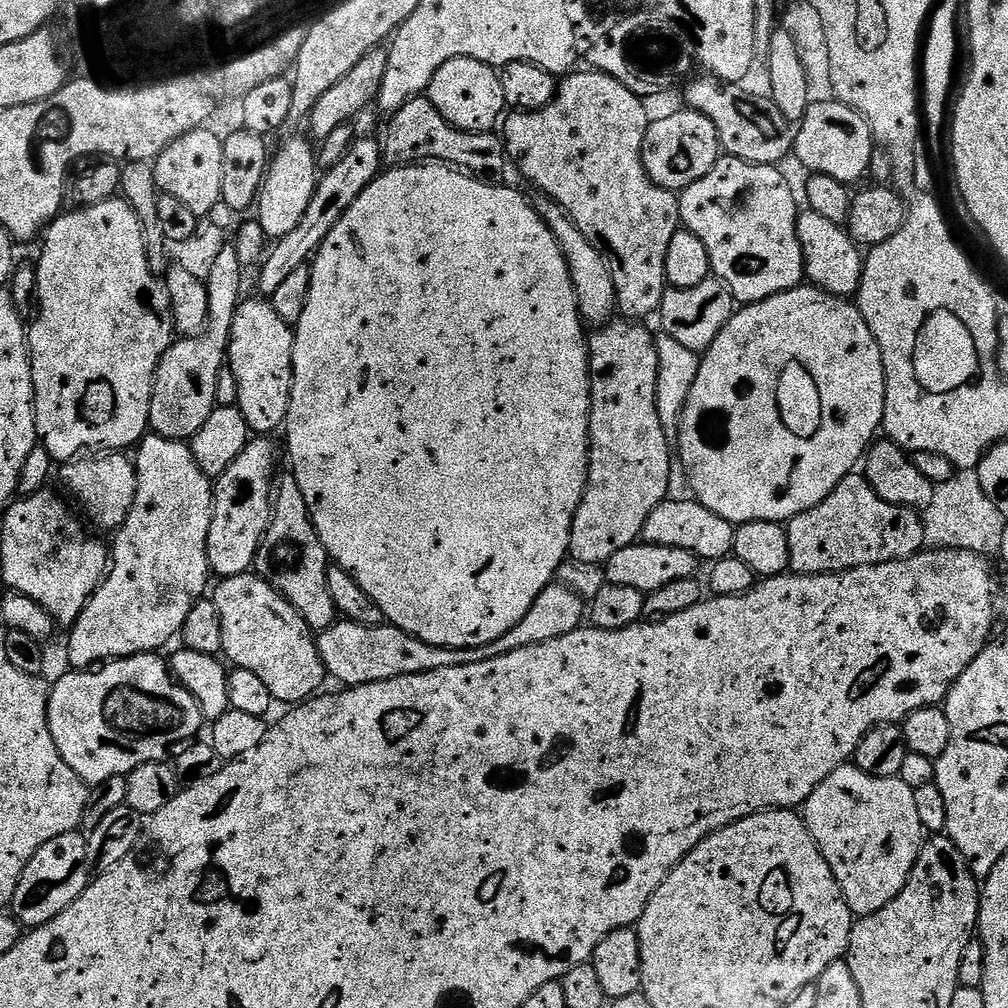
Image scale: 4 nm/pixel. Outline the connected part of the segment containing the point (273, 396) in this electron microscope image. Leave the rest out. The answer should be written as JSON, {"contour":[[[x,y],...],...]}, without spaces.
{"contour":[[[245,299],[234,314],[234,326],[228,339],[226,353],[227,367],[232,369],[234,378],[238,378],[238,398],[236,407],[246,418],[249,429],[256,434],[272,434],[272,431],[283,429],[288,418],[290,394],[292,393],[292,338],[293,329],[272,309],[267,299]]]}

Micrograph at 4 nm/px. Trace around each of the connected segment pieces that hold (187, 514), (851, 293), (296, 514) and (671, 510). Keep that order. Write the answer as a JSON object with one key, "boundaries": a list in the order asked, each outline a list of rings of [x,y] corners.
{"boundaries":[[[[155,434],[145,435],[135,449],[134,463],[136,465],[136,497],[130,514],[120,525],[115,533],[116,545],[113,543],[110,548],[110,567],[108,575],[100,583],[99,588],[93,596],[89,596],[88,604],[82,610],[76,623],[71,625],[68,636],[68,660],[73,669],[88,670],[101,662],[122,660],[125,656],[141,656],[143,652],[161,651],[163,644],[175,641],[179,637],[182,626],[186,622],[186,614],[190,614],[192,607],[205,595],[204,587],[208,584],[210,569],[208,567],[208,535],[210,534],[210,522],[212,521],[212,497],[214,495],[214,484],[209,476],[198,466],[191,447],[183,440],[167,440]]],[[[811,210],[801,211],[797,215],[796,229],[804,255],[805,277],[825,292],[845,298],[855,297],[860,290],[864,273],[865,257],[862,255],[861,245],[857,244],[841,225],[830,222],[822,218],[822,214]]],[[[280,474],[274,480],[272,497],[272,521],[258,546],[255,575],[261,576],[267,584],[274,586],[302,614],[313,633],[325,632],[335,624],[338,613],[334,598],[330,598],[330,586],[326,586],[326,574],[330,567],[328,552],[318,538],[312,524],[312,514],[302,498],[302,490],[291,474]]],[[[666,498],[654,509],[650,518],[646,518],[643,543],[681,548],[687,552],[693,552],[701,561],[708,560],[707,562],[715,562],[724,556],[732,555],[736,528],[729,520],[718,518],[714,510],[706,510],[706,506],[702,506],[694,498],[672,499]]]]}

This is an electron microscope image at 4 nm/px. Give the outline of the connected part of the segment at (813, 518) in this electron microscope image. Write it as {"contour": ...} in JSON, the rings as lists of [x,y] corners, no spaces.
{"contour":[[[863,474],[842,478],[826,499],[787,521],[786,527],[790,538],[788,566],[797,576],[824,576],[827,572],[904,560],[926,544],[921,513],[878,498]]]}

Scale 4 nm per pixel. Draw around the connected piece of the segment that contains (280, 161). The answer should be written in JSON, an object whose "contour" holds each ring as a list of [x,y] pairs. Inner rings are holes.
{"contour":[[[285,139],[277,152],[275,149],[268,173],[264,175],[264,184],[260,187],[259,201],[254,208],[255,219],[260,221],[262,230],[266,230],[273,241],[281,240],[298,226],[298,222],[302,222],[306,206],[310,206],[310,198],[314,198],[318,179],[318,152],[311,139],[296,139]]]}

